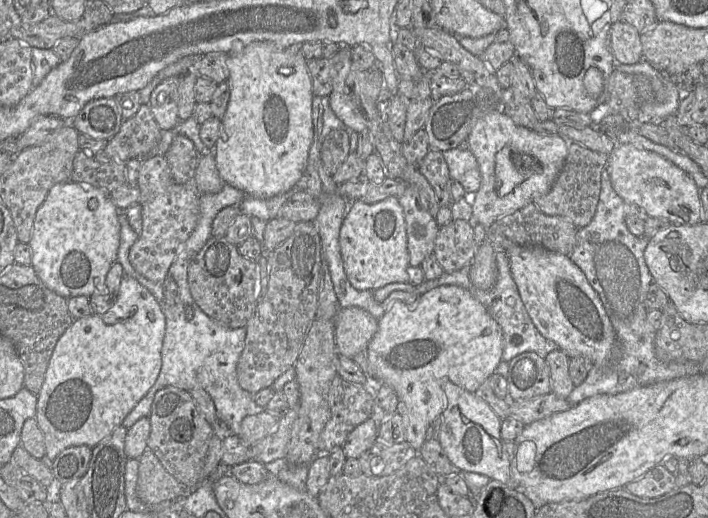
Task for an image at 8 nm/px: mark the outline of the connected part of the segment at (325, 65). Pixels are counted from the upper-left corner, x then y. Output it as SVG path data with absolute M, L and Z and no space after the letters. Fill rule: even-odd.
M341 46L330 58L307 61L314 96L329 96L339 72L346 64L352 64L351 48Z

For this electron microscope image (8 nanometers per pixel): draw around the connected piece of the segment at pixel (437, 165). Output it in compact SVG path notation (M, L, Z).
M429 149L418 170L432 186L440 206L450 207L455 201L451 196L451 177L443 153Z

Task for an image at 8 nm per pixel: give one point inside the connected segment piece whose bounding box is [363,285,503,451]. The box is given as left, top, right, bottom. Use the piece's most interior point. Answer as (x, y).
(445, 335)

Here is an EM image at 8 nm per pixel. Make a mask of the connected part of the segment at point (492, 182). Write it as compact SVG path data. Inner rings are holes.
M502 109L478 119L467 140L481 174L481 185L472 204L469 223L473 227L479 223L486 229L497 219L547 194L565 163L570 143L574 142L561 135L543 135L519 126Z

